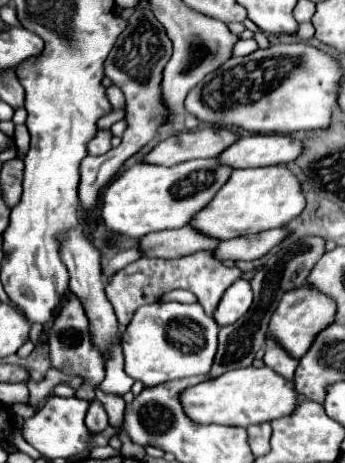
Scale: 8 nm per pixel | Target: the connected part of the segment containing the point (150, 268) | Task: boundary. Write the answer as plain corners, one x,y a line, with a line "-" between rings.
195,252
191,256
183,256
183,258
175,258
175,260
163,260
163,258
143,258
137,260
135,264
129,264
127,268
119,270
111,282
105,286
107,298
115,308
117,320
119,324
127,326
131,322
131,316
135,314
135,310
141,304
151,304
155,300
159,300
165,292
171,292
175,288
185,288
191,290
197,298
199,304
205,308
205,312
211,316
221,300
221,296
225,294
225,290
241,276
243,272
237,266
223,266
213,252

